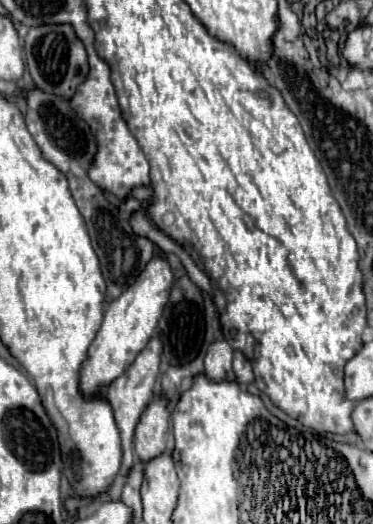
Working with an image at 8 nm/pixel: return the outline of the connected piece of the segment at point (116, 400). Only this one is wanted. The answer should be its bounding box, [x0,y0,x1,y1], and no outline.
[104,337,162,477]

